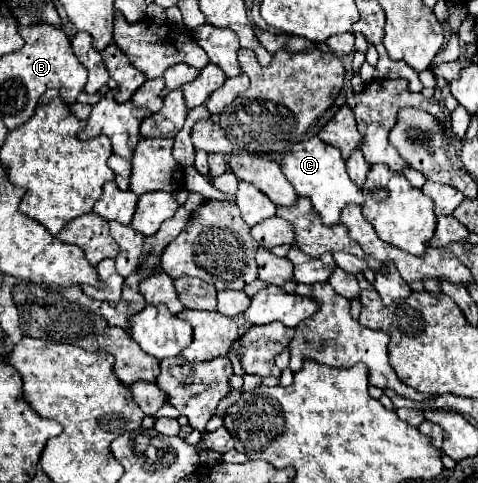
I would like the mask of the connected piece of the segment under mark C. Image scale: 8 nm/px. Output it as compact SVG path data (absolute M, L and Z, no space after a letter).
M316 136L306 140L306 142L302 142L302 144L296 144L290 152L284 154L282 172L292 182L292 186L298 192L298 196L308 196L312 200L314 210L320 214L320 218L322 218L322 222L326 226L340 224L340 212L344 210L344 206L348 206L348 204L364 206L364 194L348 178L344 160L340 156L340 150L336 150L336 146L324 144Z

